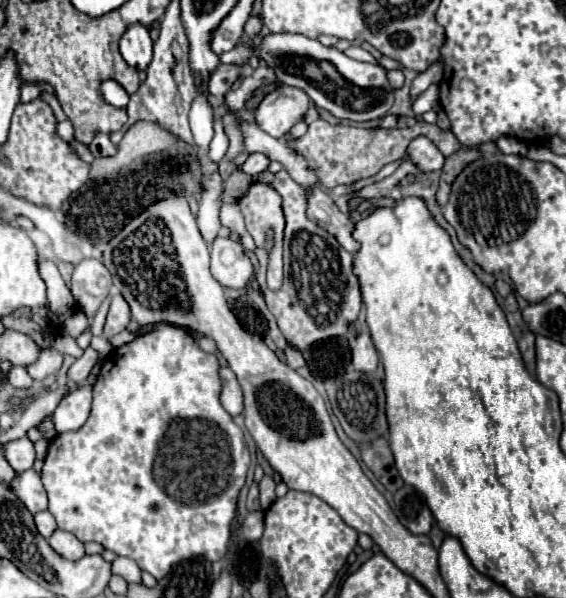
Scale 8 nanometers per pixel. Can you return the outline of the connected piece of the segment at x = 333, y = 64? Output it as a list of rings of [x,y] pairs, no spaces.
[[[267,33],[259,41],[237,43],[231,51],[219,55],[219,63],[243,67],[251,57],[265,61],[267,67],[275,71],[279,83],[299,87],[315,105],[327,109],[339,119],[371,121],[385,117],[395,99],[395,89],[389,85],[385,67],[355,61],[339,49],[325,47],[317,39],[309,39],[299,33]]]

